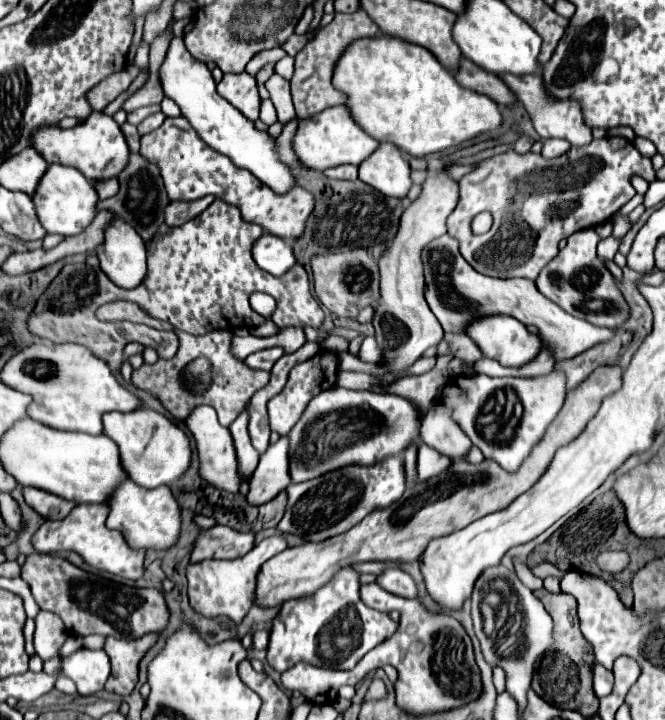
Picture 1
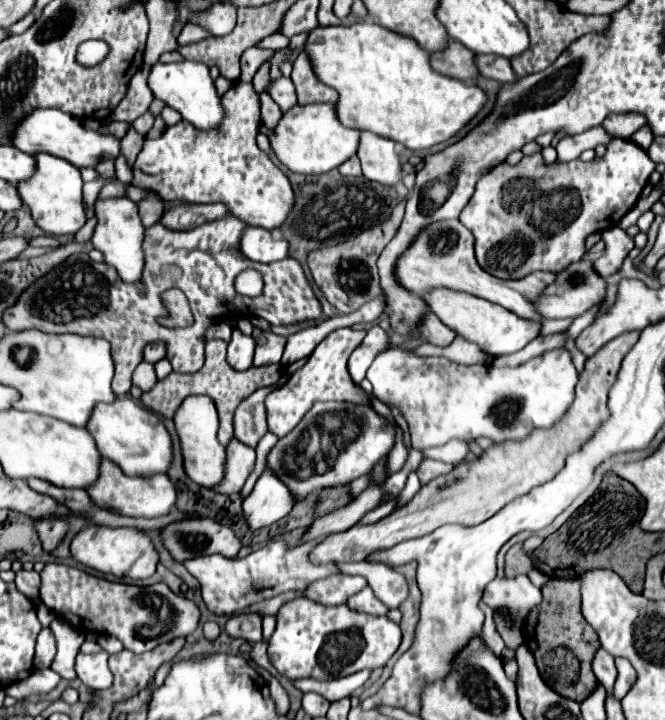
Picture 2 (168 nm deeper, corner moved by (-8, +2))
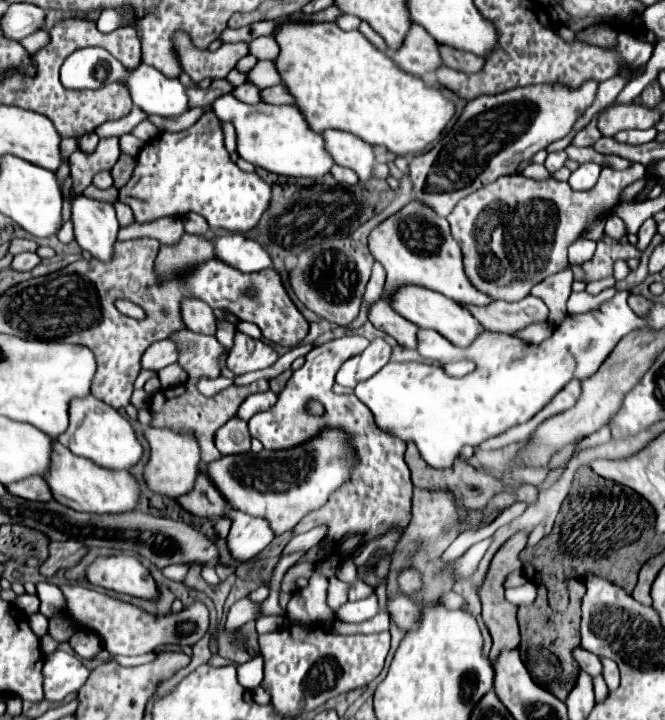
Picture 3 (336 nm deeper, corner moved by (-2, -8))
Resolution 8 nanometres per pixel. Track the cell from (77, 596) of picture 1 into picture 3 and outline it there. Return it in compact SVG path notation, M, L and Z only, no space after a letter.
M60 586L60 588L68 600L68 612L72 614L74 622L80 624L80 628L88 628L88 630L94 630L96 634L100 634L104 640L104 648L110 654L138 656L138 654L154 652L156 646L162 646L162 644L192 646L208 632L208 626L210 626L208 608L202 602L194 602L178 614L154 618L132 604L114 600L96 590L88 590L82 586Z

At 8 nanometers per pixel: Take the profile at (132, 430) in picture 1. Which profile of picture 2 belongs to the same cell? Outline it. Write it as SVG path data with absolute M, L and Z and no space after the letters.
M118 398L114 404L98 404L86 428L94 436L100 454L118 464L124 470L124 474L128 476L168 474L174 460L172 436L166 430L160 416L156 416L146 406L136 404L132 398Z

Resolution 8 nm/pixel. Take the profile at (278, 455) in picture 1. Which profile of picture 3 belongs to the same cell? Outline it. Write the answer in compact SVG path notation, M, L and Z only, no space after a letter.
M232 510L228 518L232 526L230 534L226 536L226 544L232 558L238 562L248 562L256 558L274 540L270 524L262 518L248 516L240 510Z

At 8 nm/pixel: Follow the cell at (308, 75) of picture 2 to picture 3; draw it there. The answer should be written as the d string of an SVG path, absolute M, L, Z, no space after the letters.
M278 84L278 86L262 90L262 102L268 102L268 104L294 104L294 98L288 94L288 90L282 84Z

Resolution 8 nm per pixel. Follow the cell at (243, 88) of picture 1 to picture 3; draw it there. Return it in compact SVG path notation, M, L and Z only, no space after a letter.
M208 112L188 130L162 132L160 136L146 142L144 148L140 150L140 154L136 156L136 168L134 168L130 182L124 188L120 188L118 200L132 208L134 220L138 224L154 222L164 216L178 216L180 218L190 212L196 212L206 218L210 228L222 228L222 230L244 234L258 224L260 216L268 208L270 186L264 180L260 180L260 176L256 172L252 172L252 174L242 172L234 162L230 162L230 156L224 148L220 122L214 112Z

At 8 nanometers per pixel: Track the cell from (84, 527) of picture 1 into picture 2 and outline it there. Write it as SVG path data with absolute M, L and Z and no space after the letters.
M90 524L82 528L70 542L72 558L82 562L84 566L96 568L104 574L114 574L118 578L130 576L130 578L150 578L156 572L158 564L158 552L150 540L150 536L144 530L138 528L110 528L110 526L98 526Z

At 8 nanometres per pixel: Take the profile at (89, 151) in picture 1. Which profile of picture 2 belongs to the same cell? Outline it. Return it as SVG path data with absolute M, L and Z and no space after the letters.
M54 108L28 114L28 118L24 118L14 132L14 146L28 154L48 152L52 156L68 160L78 168L96 168L98 162L114 160L120 156L120 138L116 138L114 134L102 134L100 130L90 130L82 126L80 120L76 120L74 116Z

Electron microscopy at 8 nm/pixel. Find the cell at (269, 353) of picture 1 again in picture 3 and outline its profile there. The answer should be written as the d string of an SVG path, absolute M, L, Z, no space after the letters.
M236 332L234 346L228 350L226 368L232 370L236 376L240 376L246 372L270 368L276 360L278 354L270 344L262 340L254 340L242 332Z

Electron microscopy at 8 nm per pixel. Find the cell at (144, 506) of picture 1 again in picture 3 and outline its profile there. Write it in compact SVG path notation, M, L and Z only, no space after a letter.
M54 440L54 456L50 456L50 472L42 476L54 496L62 506L74 508L78 512L94 512L94 514L120 514L136 508L140 500L138 482L128 472L114 472L110 468L102 468L92 460L74 456L66 446Z

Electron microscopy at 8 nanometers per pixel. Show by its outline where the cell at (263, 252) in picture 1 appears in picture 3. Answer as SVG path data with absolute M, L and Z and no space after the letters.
M226 234L214 238L214 258L240 272L258 272L270 268L270 256L252 238L244 234Z

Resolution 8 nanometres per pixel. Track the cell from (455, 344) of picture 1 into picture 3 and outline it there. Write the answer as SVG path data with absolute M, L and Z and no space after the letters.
M376 300L368 308L368 322L374 324L374 328L390 334L400 346L404 348L416 348L416 332L418 326L408 322L406 318L398 316L386 300Z

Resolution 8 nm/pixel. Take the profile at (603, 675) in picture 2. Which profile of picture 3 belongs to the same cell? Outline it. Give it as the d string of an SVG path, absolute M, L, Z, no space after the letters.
M582 646L574 648L574 660L578 662L578 666L588 672L590 676L598 676L602 672L602 664L600 664L600 658L588 650L584 650Z

